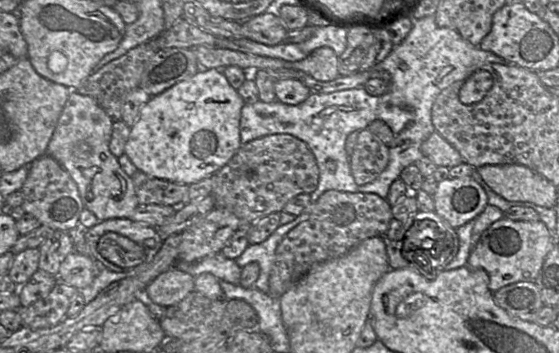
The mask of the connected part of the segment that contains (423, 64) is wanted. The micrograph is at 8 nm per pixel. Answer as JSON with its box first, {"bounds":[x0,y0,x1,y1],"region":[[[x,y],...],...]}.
{"bounds":[234,16,512,294],"region":[[[412,16],[412,28],[405,39],[400,44],[393,46],[392,51],[383,61],[369,69],[369,71],[386,70],[390,73],[390,89],[385,94],[372,96],[369,95],[363,87],[358,87],[333,93],[311,93],[305,101],[297,105],[287,105],[278,100],[271,103],[258,100],[253,104],[245,104],[241,110],[239,124],[240,141],[242,145],[267,135],[290,134],[308,145],[315,156],[319,169],[318,185],[310,194],[310,202],[302,213],[295,216],[294,220],[284,225],[279,225],[265,241],[258,244],[249,244],[241,255],[234,259],[241,268],[251,262],[258,263],[260,267],[259,276],[253,288],[268,294],[269,277],[278,244],[291,229],[308,218],[314,203],[322,193],[327,190],[344,192],[358,191],[358,185],[355,183],[351,173],[349,157],[345,151],[345,140],[348,134],[367,128],[374,120],[382,120],[385,122],[393,133],[399,133],[410,120],[414,120],[414,122],[409,123],[420,123],[422,128],[425,127],[423,135],[431,131],[434,132],[435,129],[431,120],[431,108],[438,94],[455,81],[466,78],[466,73],[475,66],[480,66],[485,63],[498,63],[501,65],[512,64],[490,51],[485,51],[479,48],[479,46],[471,45],[464,40],[457,31],[448,27],[439,27],[435,22],[434,16],[427,16],[421,19],[415,19]]]}

